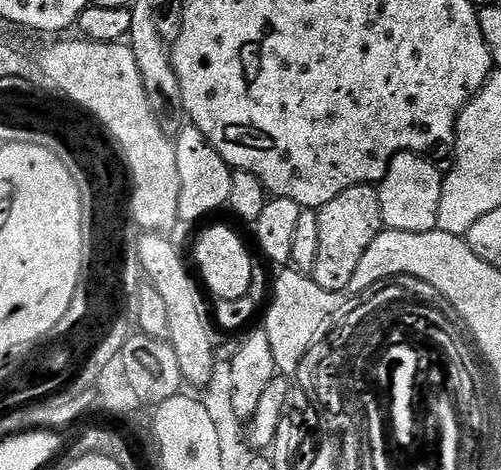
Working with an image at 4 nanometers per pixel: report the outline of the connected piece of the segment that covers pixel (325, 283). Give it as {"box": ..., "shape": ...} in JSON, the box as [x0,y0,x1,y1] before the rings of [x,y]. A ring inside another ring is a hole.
{"box":[309,183,385,292],"shape":[[[362,183],[345,189],[345,193],[337,193],[333,201],[318,208],[317,230],[317,259],[309,273],[311,279],[321,285],[321,289],[346,292],[361,257],[365,257],[369,245],[385,230],[378,190],[372,184]]]}

